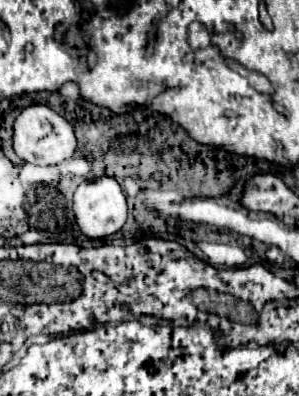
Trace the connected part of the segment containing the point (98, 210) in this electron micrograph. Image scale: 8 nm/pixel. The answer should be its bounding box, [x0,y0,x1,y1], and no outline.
[73,178,127,238]

